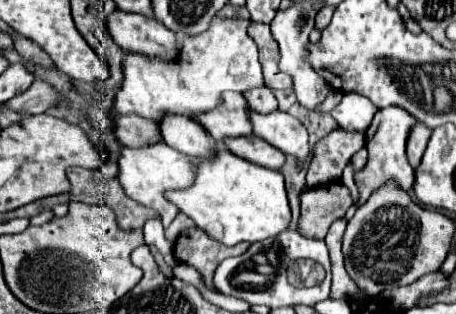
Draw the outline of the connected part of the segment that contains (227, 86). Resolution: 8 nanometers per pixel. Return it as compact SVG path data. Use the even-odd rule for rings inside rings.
M212 18L210 28L202 34L196 36L182 36L182 48L176 58L162 60L162 58L152 58L146 54L136 54L136 52L124 52L122 58L122 86L116 92L114 98L114 108L120 114L142 114L142 118L152 118L158 120L166 112L176 112L194 118L194 114L200 114L202 110L210 110L220 102L220 94L224 90L250 90L250 86L260 86L264 84L262 80L262 66L258 60L258 48L254 40L248 36L248 26L252 20L244 18Z

